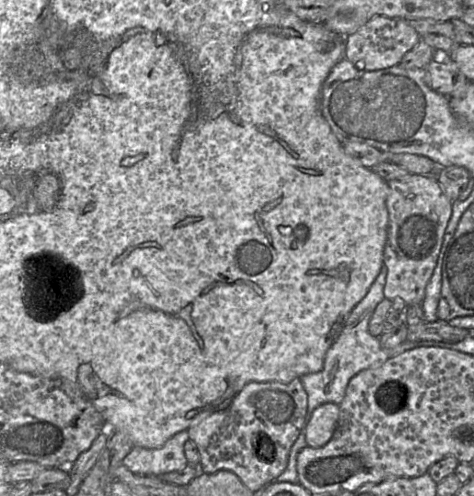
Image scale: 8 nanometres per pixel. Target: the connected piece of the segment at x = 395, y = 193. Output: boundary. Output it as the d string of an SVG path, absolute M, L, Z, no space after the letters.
M408 174L388 181L388 188L388 229L383 256L388 273L384 296L389 300L401 298L408 306L422 304L452 214L452 202L434 176Z

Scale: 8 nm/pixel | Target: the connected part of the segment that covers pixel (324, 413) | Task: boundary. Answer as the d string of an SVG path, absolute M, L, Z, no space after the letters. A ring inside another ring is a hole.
M324 403L311 414L305 426L307 446L320 448L332 438L337 427L340 407L335 403Z

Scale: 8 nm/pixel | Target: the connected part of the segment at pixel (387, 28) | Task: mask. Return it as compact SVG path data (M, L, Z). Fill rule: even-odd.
M374 16L353 34L345 37L345 58L360 70L380 70L400 63L403 56L418 42L418 32L404 19L392 19L386 16Z

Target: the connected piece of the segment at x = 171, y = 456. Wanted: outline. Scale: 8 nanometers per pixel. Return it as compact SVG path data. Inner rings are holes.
M184 430L157 449L134 446L122 463L133 474L142 476L161 477L169 472L183 470L188 464L184 452L188 440L188 431Z

